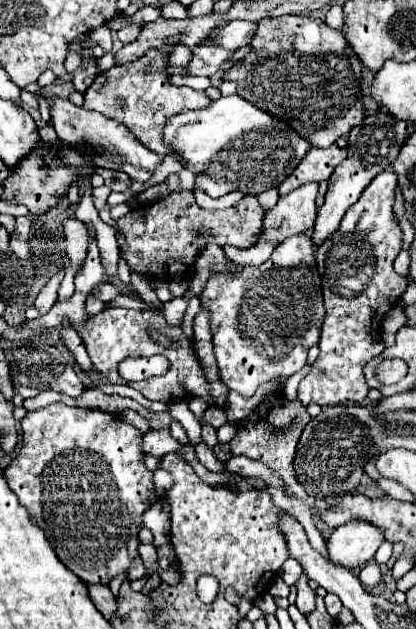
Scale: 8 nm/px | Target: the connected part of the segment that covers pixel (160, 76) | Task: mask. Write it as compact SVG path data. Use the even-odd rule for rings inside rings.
M143 55L141 59L135 59L131 63L125 65L115 65L109 71L103 71L95 77L93 85L83 93L85 101L83 107L91 109L91 111L99 111L99 113L107 113L107 117L119 121L121 125L125 125L147 149L151 149L153 153L157 153L159 157L165 157L167 153L171 153L171 149L167 149L167 143L163 141L163 125L167 125L169 117L173 117L175 113L187 111L187 109L203 109L207 105L211 105L211 97L207 97L205 91L195 91L191 87L177 87L169 81L169 61L167 65L163 65L163 69L159 71L159 63L155 61L151 73L143 73L143 67L147 65L149 57ZM115 97L123 97L125 99L125 109L113 109L113 99Z

